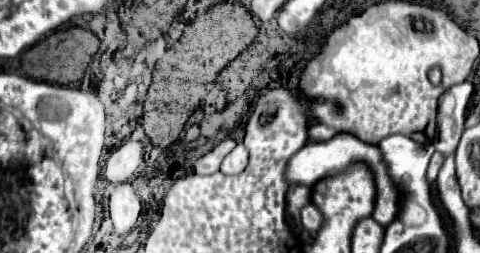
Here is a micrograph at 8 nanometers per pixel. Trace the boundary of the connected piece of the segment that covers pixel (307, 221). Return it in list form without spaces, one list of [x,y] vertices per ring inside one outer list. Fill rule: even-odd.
[[[308,203],[304,209],[302,209],[302,225],[310,231],[310,233],[316,233],[322,225],[322,215],[320,211],[316,211],[316,207],[312,203]]]

